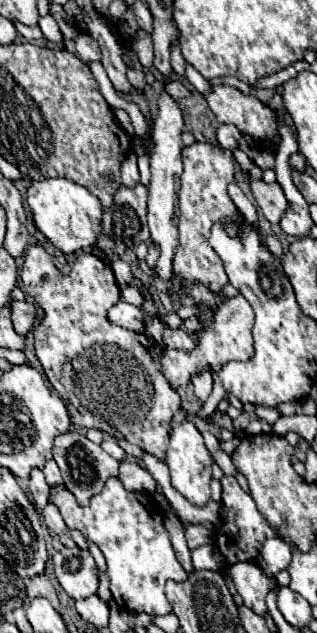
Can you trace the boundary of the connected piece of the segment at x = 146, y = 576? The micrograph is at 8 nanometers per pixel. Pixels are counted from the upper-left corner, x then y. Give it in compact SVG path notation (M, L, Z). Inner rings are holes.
M110 477L106 481L102 493L98 493L96 497L92 497L92 501L88 501L88 505L80 505L76 501L74 493L70 493L64 485L54 485L52 487L52 491L50 491L50 503L54 503L58 507L58 511L62 513L68 529L78 529L88 541L92 541L94 545L98 545L98 549L104 553L106 563L108 563L110 591L112 591L114 601L122 609L128 609L132 613L146 613L150 617L172 613L172 605L168 605L168 599L166 599L166 593L164 593L164 585L166 585L168 579L186 581L188 573L182 569L182 565L176 559L176 553L172 549L168 531L164 527L164 511L154 501L152 495L126 491L124 485L122 485L122 481L118 477Z

